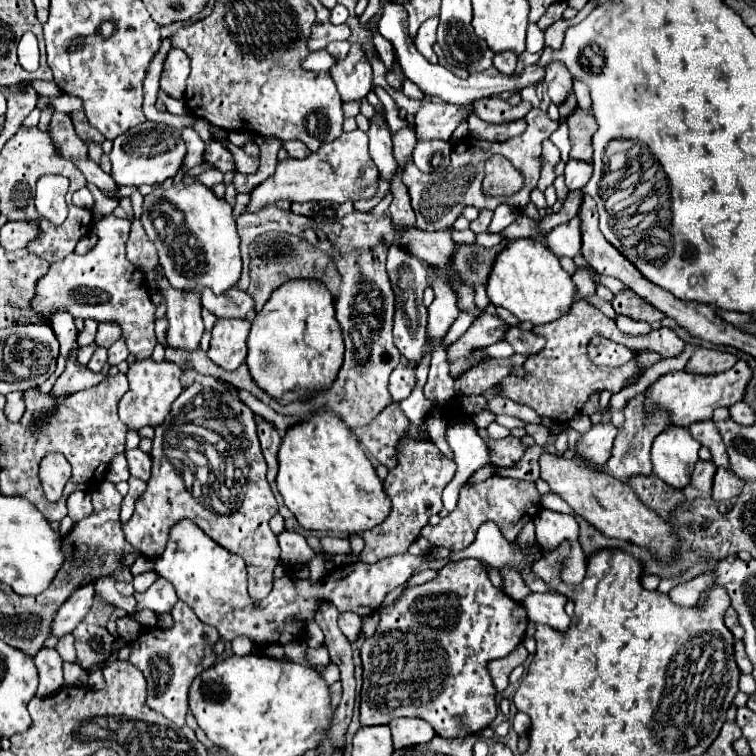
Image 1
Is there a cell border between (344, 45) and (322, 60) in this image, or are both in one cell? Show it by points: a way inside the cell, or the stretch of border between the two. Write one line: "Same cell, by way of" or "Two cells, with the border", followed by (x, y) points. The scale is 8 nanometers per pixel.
Two cells, with the border (326, 49), (331, 55), (333, 55), (333, 57), (335, 57), (335, 59), (339, 59)

